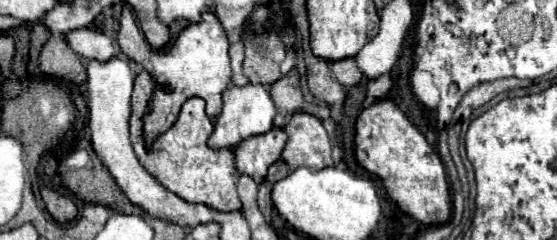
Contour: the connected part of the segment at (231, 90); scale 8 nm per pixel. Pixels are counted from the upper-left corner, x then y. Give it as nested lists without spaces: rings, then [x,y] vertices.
[[[248,83],[244,87],[230,85],[224,91],[224,107],[222,107],[222,113],[216,117],[216,125],[214,125],[214,131],[208,139],[208,147],[234,149],[240,141],[244,141],[252,135],[260,135],[260,133],[270,131],[274,115],[276,115],[276,107],[274,107],[274,101],[268,93],[268,87],[260,84],[253,85],[252,83]]]

